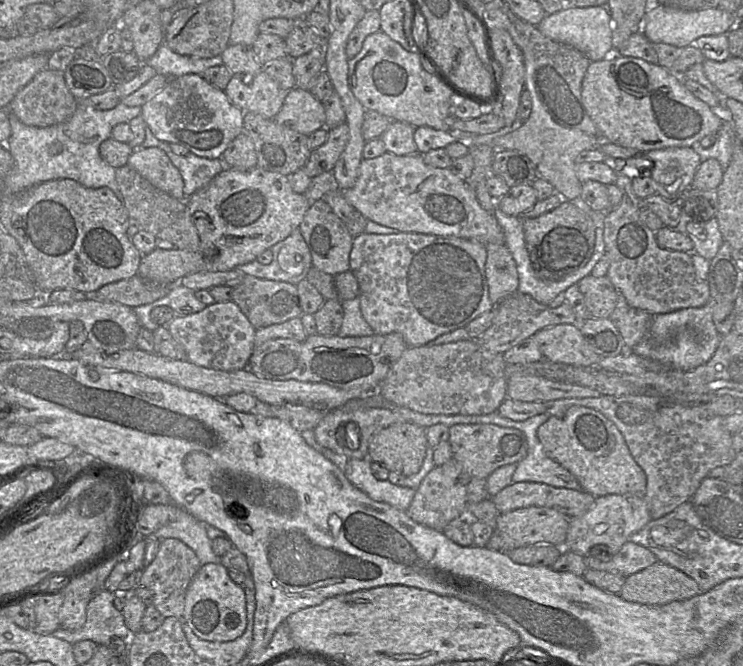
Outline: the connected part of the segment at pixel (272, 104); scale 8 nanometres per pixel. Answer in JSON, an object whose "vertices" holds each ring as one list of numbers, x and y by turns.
{"vertices":[[263,69,250,84,245,84,241,76,233,75,224,92,230,102,243,112,274,118,282,108,289,90,284,90]]}

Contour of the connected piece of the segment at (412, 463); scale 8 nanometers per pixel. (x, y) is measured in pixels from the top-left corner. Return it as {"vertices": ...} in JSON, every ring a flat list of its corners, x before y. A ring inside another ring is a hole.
{"vertices":[[409,422,395,423,371,439,368,458,386,467,389,472,408,477,419,472,427,448,426,428]]}

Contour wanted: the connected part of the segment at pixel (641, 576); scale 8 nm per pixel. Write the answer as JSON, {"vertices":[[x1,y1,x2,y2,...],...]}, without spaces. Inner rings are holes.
{"vertices":[[657,561,625,579,619,595,628,602,665,605,700,595,698,584,683,572]]}

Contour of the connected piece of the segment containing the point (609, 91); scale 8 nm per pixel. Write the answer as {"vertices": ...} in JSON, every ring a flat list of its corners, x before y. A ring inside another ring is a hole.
{"vertices":[[621,55,590,63,582,82,581,98,586,113,600,134,600,140,639,152,699,145,702,138,719,131,724,119,723,114,696,98,684,86,682,77,659,64]]}

